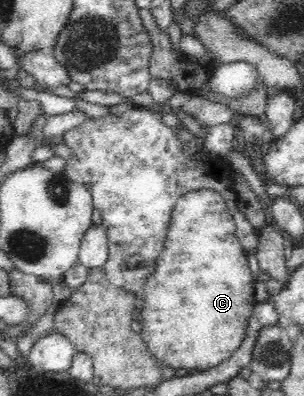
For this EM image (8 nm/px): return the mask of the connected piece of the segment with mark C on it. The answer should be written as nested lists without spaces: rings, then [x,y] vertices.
[[[210,189],[190,191],[177,199],[167,231],[167,241],[157,259],[155,270],[150,274],[141,294],[144,300],[144,305],[141,309],[142,327],[144,327],[142,329],[142,342],[145,344],[149,354],[156,357],[156,360],[164,363],[165,366],[174,368],[174,370],[186,369],[192,371],[196,369],[198,373],[203,374],[204,371],[211,370],[214,367],[220,366],[220,363],[226,362],[241,347],[247,333],[250,316],[254,313],[253,309],[257,304],[256,298],[254,298],[256,279],[252,276],[252,271],[248,266],[248,255],[245,254],[244,246],[240,244],[240,240],[235,233],[236,224],[232,214],[227,208],[225,199],[217,191]]]

